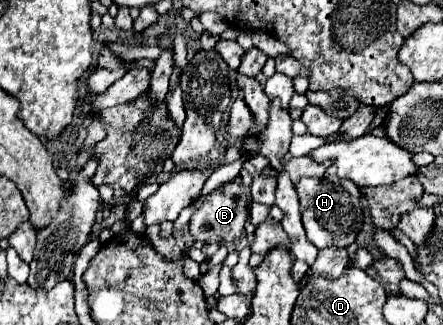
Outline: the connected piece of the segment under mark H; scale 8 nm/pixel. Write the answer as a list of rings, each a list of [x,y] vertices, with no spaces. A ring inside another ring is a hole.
[[[303,178],[297,186],[297,194],[301,198],[301,214],[303,214],[303,226],[307,232],[307,240],[315,244],[319,250],[337,246],[345,248],[349,246],[357,232],[361,230],[361,214],[363,206],[359,200],[359,188],[351,184],[349,180],[329,180],[329,178]]]

